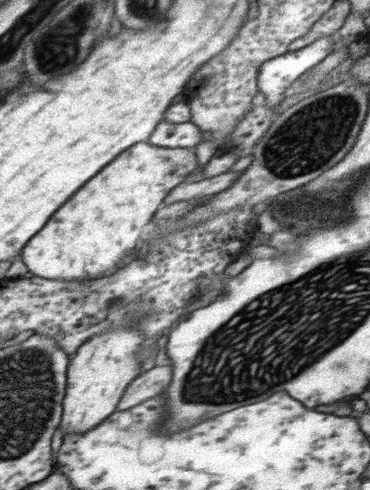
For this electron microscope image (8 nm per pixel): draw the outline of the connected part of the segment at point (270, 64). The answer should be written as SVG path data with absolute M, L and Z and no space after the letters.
M322 34L298 50L286 52L263 63L259 68L258 89L264 94L264 102L268 106L276 106L282 101L287 87L322 62L336 46L328 36Z

